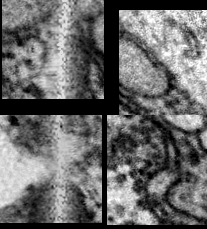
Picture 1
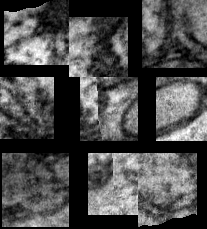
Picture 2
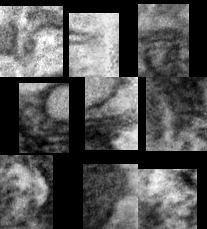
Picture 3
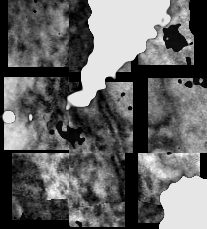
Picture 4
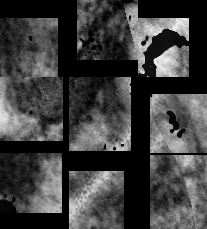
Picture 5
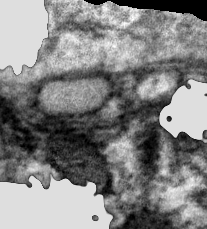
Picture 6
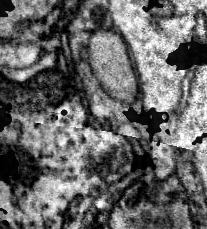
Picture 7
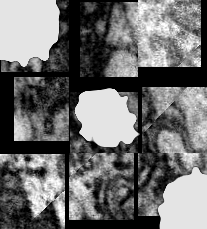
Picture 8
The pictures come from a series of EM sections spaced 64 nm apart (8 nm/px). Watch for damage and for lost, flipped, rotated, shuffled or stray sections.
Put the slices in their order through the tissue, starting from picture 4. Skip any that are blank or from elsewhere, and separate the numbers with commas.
4, 8, 1, 5, 6, 3, 7, 2

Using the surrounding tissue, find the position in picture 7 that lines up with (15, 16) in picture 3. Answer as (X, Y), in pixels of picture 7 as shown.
(192, 16)

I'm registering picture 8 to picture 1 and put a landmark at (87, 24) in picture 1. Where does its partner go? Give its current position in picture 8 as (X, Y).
(101, 52)

